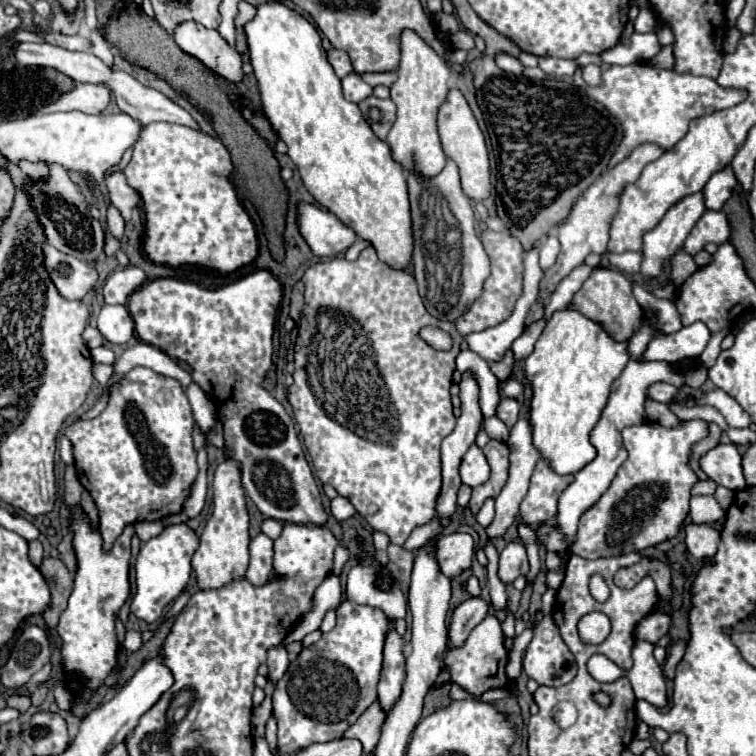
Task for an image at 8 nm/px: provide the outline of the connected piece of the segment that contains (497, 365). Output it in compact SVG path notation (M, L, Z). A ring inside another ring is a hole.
M509 350L501 362L493 362L493 364L489 364L489 366L491 366L491 372L499 378L499 382L505 382L507 378L511 378L513 362L515 362L515 358L513 358L513 352Z

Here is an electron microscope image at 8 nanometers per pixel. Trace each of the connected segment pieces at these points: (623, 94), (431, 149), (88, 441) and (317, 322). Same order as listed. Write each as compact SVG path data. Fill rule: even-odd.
M635 62L629 66L609 66L603 70L599 86L587 86L581 78L581 70L575 72L573 84L585 90L587 98L593 102L599 102L607 108L611 116L615 116L623 130L623 140L619 142L617 152L613 154L607 168L617 166L621 160L625 160L637 146L641 144L657 144L663 150L671 150L689 128L689 122L723 110L731 108L747 98L745 90L737 88L723 88L717 84L715 78L709 76L693 76L693 74L679 74L675 70L663 70L649 66L645 62Z
M405 30L401 34L401 64L397 70L397 82L391 86L391 100L397 104L397 120L387 136L393 160L409 174L421 178L433 178L445 168L445 152L437 136L437 110L445 102L449 86L449 66L445 60L425 44L415 32Z
M133 368L123 382L113 388L107 408L99 418L75 420L65 428L65 436L73 444L75 468L79 482L95 500L99 510L99 532L103 550L109 552L117 536L129 526L143 520L161 520L183 510L191 486L197 478L197 452L193 448L193 416L189 400L181 384L173 378L161 376L149 368Z
M373 246L365 248L355 262L349 262L345 258L333 258L333 260L309 266L307 272L303 274L303 282L305 282L305 308L303 308L303 314L301 314L299 336L297 336L297 342L295 342L295 372L293 372L295 382L287 390L287 398L289 398L289 404L293 406L293 414L295 414L295 420L299 424L303 442L309 450L311 460L313 460L315 474L323 484L331 484L339 492L339 496L347 498L373 530L385 532L393 544L403 546L403 542L413 532L413 528L423 526L423 524L433 520L433 502L437 502L437 490L441 490L439 446L441 446L441 440L445 436L449 436L453 432L453 426L455 426L449 388L453 384L455 358L459 354L459 346L463 342L463 336L457 332L453 322L443 322L443 320L433 318L421 302L415 276L405 272L405 270L395 270L395 268L387 266L385 262L381 262L377 258L377 252L375 252ZM423 326L437 326L437 328L449 332L451 338L453 338L453 348L447 350L447 352L433 350L429 344L425 344L417 336Z

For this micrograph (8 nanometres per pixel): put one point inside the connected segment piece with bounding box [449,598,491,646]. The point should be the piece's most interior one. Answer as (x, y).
(471, 612)

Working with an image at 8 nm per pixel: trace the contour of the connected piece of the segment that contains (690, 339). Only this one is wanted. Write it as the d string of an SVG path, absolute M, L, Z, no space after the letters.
M703 322L681 328L677 334L657 336L645 350L645 360L679 362L683 358L699 358L711 338L709 328Z

